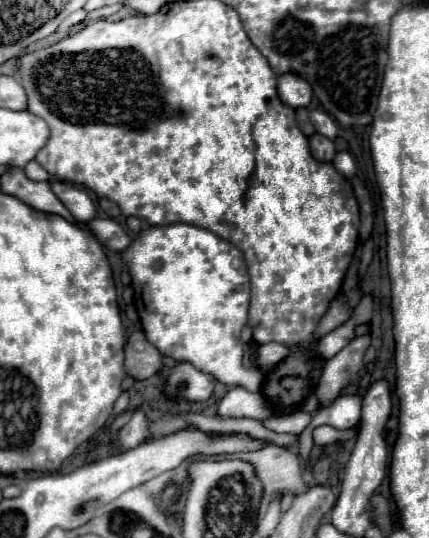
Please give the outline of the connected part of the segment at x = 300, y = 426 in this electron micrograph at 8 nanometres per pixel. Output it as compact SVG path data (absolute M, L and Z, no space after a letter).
M296 410L288 416L270 416L266 420L262 420L262 424L268 428L268 430L274 430L274 432L286 432L286 434L302 434L302 430L310 424L312 420L312 414L304 412L304 410Z

